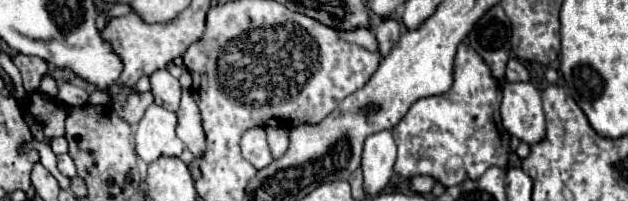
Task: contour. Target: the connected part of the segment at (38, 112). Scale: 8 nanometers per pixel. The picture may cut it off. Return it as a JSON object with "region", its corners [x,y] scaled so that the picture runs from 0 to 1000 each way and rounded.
{"region":[[[54,458],[54,587],[57,607],[67,627],[70,677],[89,687],[89,677],[102,677],[102,597],[108,577],[108,527],[92,507],[86,488],[80,488],[76,468],[64,468]]]}

